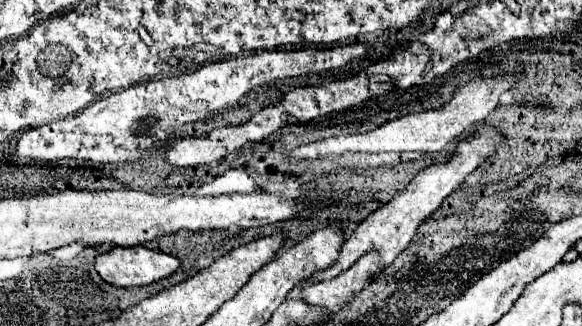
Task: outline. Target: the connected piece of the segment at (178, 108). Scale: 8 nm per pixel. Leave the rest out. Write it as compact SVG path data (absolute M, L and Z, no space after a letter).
M350 44L338 48L304 48L296 52L260 52L222 62L204 64L192 74L176 78L162 78L136 84L128 90L102 98L86 106L72 118L62 118L22 134L18 140L18 154L88 154L78 158L90 158L100 164L134 162L152 152L152 142L164 140L176 130L208 118L214 110L232 108L238 100L252 90L268 82L340 68L350 60L358 60L366 54L366 44Z

